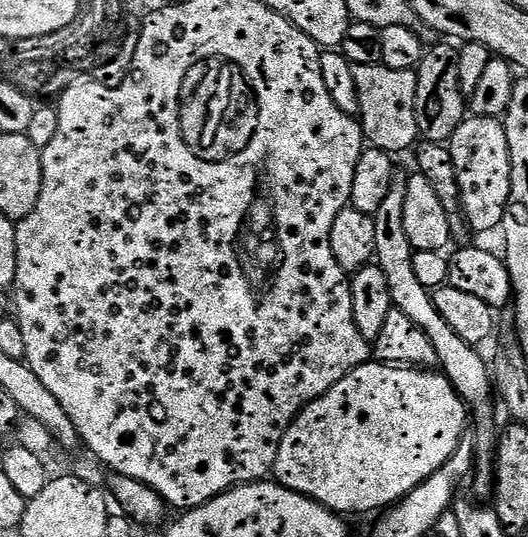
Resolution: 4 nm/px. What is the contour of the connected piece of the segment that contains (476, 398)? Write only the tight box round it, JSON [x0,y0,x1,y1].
[374,178,500,494]

